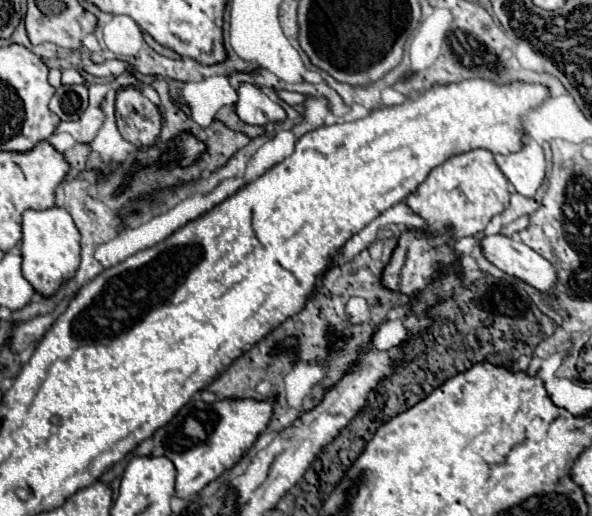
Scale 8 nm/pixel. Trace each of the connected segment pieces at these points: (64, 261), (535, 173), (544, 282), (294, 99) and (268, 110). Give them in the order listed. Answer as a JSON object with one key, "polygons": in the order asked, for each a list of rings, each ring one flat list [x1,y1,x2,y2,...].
{"polygons":[[[58,206,42,212,26,210,22,216,22,228,22,274,36,292,50,296,60,288,66,278,74,276,80,264,80,234,76,232,72,216,68,216,68,212]],[[524,134,522,148,518,152,496,154,494,158,504,176,514,184,516,192,522,196,534,196,544,180,546,160,542,148,528,134]],[[492,234,478,236,478,244,488,262,492,262,502,272,524,280,544,294,552,294,552,286,556,282,554,266,522,244,518,238]],[[273,89,273,91,280,99,282,99,285,103,287,103,290,106,302,104,309,98,309,96,304,96,303,94,297,92,289,92,285,90,278,91,275,89]],[[240,84,238,102,234,104,236,114,246,124,264,126,268,122,280,122,286,118,286,112,278,102,252,84]]]}

